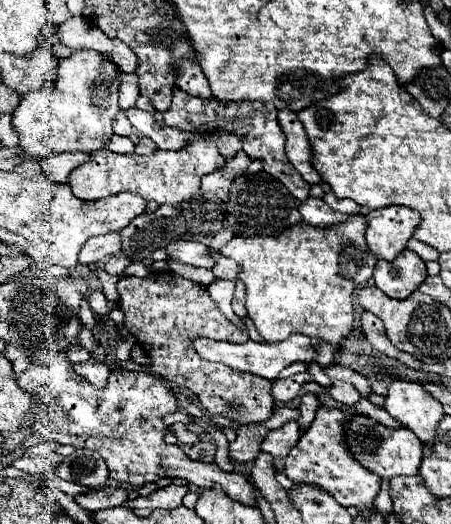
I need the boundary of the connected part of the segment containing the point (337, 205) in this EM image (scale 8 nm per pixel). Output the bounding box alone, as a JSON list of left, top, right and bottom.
[323,192,367,216]

